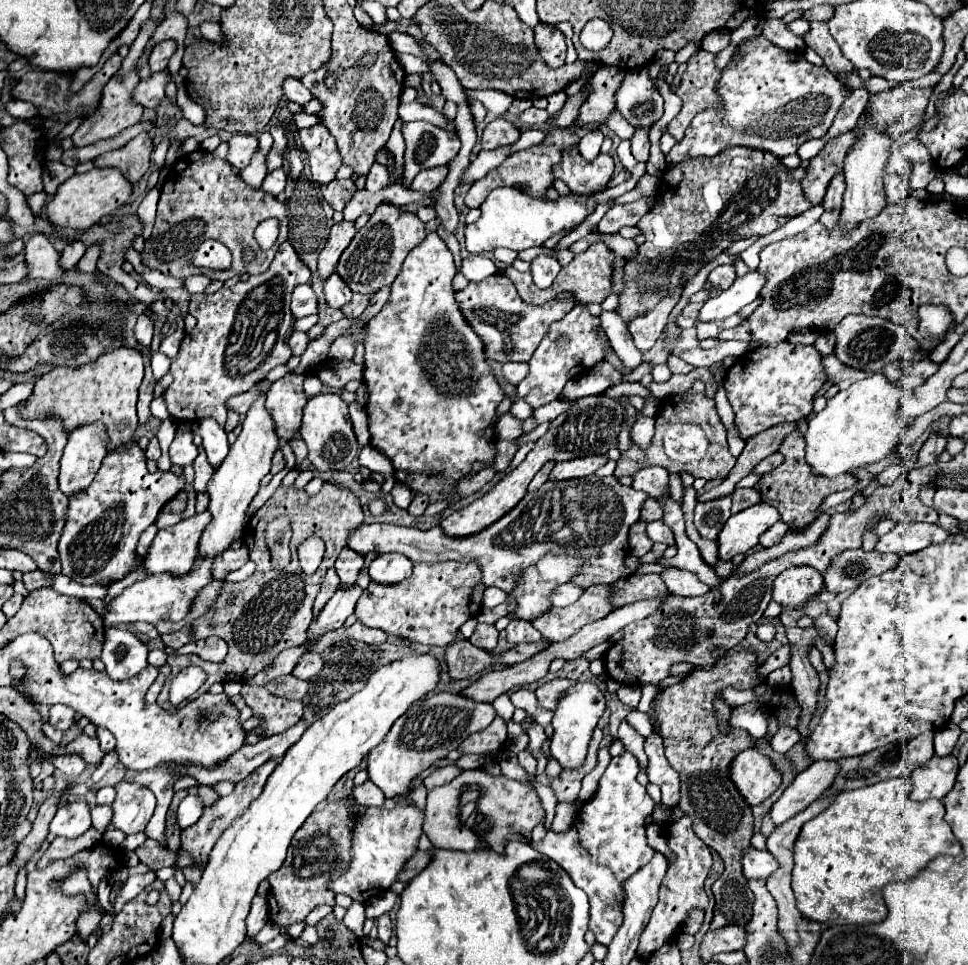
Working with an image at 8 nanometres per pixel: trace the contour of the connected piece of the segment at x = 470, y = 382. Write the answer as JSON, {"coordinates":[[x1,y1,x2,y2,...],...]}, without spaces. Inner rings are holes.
{"coordinates":[[435,230,429,232,405,258,383,310,365,326,365,384,369,388,371,444,391,458,399,482,407,484,415,494,429,494,431,502,443,500,455,482,469,476,473,460,493,460,495,432,491,430,495,426,495,408,503,400,503,390,485,362,483,342,479,342,479,336,459,314,451,288,455,274,457,268,447,244]]}

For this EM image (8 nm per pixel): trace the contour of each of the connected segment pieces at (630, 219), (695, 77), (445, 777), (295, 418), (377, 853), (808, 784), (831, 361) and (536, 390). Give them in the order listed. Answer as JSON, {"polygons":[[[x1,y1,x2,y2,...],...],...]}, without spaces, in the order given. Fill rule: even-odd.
{"polygons":[[[655,194,651,198,639,200,639,202,631,202,631,204,615,204,613,208,607,210,607,214,603,216,603,220,599,222,599,232,619,232,621,226,637,226,639,218,651,208,651,204,655,202]],[[699,50,687,62,687,70,681,76,681,84,675,90,675,94,683,100,683,108,667,126,667,132,677,142,683,138,685,128,691,124,693,114,721,106,717,84,723,70,715,66,715,58,717,54]],[[443,766,443,768,435,768,425,780,423,780,423,784,425,784,425,788,427,790,431,790,431,788,435,788,435,786,443,786,443,784,447,784,447,782,451,782,455,776,459,776,461,774,461,770,457,768,457,766]],[[287,372,267,390,265,406,271,412,281,444,289,444,293,438,301,436,301,410,307,402,303,392,304,378,304,375]],[[397,804,393,810,387,810,385,806,365,808,365,812,355,816,355,826,351,830,351,862,337,880,329,882,329,888,337,894,347,894,357,902,367,902,377,892,387,890,395,882,399,866,417,852,423,818,425,812,415,804]],[[817,760,807,770,799,772,797,778,791,782,791,786,781,794,781,798,771,806,771,820,775,826,781,826,795,814,803,812,811,802,823,796,827,786,831,786,835,778,835,762]],[[833,354,823,356,823,368,825,368,825,372,827,372,827,382,839,386,841,390,847,388,847,386,851,386,853,382,857,382,857,380,869,376,869,372,851,370,849,366,843,366]],[[575,306,565,318,555,322,551,326,547,338,543,338,543,342,539,344,539,348,531,356,529,374,517,384,515,398,525,400,531,408,539,408,543,404,549,404,549,402,557,400,567,380,585,374,597,360,603,358,605,346,603,346,601,338,597,336,597,328,599,326,601,326,599,318,591,316,587,312,587,308,583,308,583,306],[559,334,567,336,567,344,565,346,555,346,555,340,557,340]]]}

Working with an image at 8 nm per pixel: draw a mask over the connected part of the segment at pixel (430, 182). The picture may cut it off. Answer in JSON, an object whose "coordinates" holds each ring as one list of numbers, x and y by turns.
{"coordinates":[[437,166,431,170,423,170,415,176,415,180,411,182,411,188,413,190,435,190,443,184,447,172,449,172,449,166]]}

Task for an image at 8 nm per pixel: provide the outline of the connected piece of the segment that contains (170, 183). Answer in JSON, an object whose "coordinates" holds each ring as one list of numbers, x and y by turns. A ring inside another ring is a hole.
{"coordinates":[[201,148,181,156,175,162,167,182,161,188,155,226,157,226,157,240,153,236,145,240,141,262,147,268,157,268,165,276,175,276,175,278,187,278,201,272,201,268,191,266,191,254,193,250,197,250,201,240,209,240,209,238,219,240,233,254,233,264,229,270,211,270,207,274,215,280,227,280,235,274,245,274,245,272,259,274,267,270,279,244,287,240,285,206,275,196,247,186,241,180,241,176,231,172,225,160,219,160,211,152,205,152],[265,218,277,218,281,226,279,240,269,250,261,250,253,238,255,226],[247,248,253,252,253,262,249,264,243,260,243,252]]}

